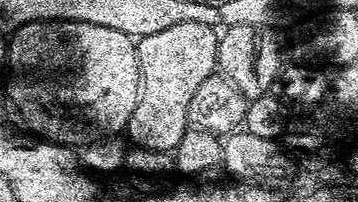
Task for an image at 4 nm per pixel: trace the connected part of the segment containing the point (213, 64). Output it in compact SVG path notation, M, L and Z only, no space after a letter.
M181 22L137 39L142 94L128 127L135 147L167 152L177 149L188 129L188 106L192 96L218 66L219 37L219 31L207 22Z

